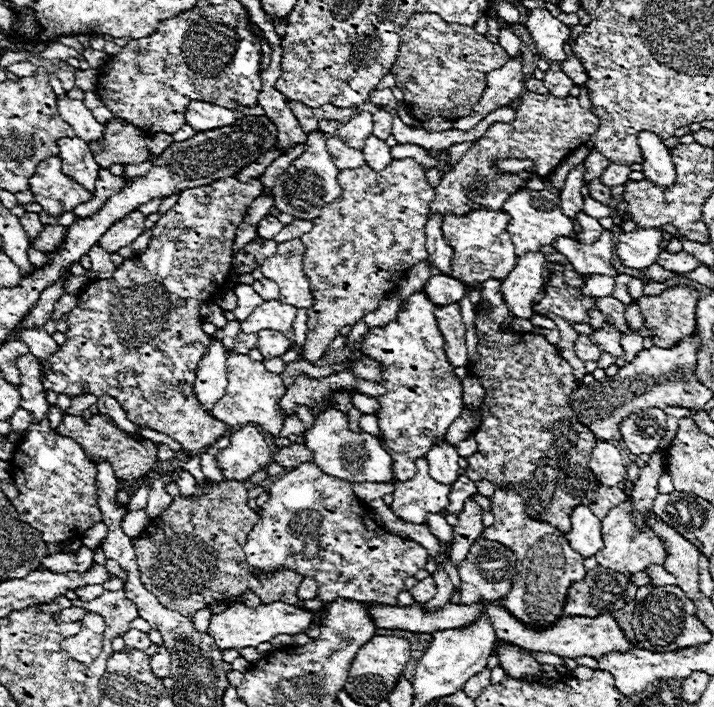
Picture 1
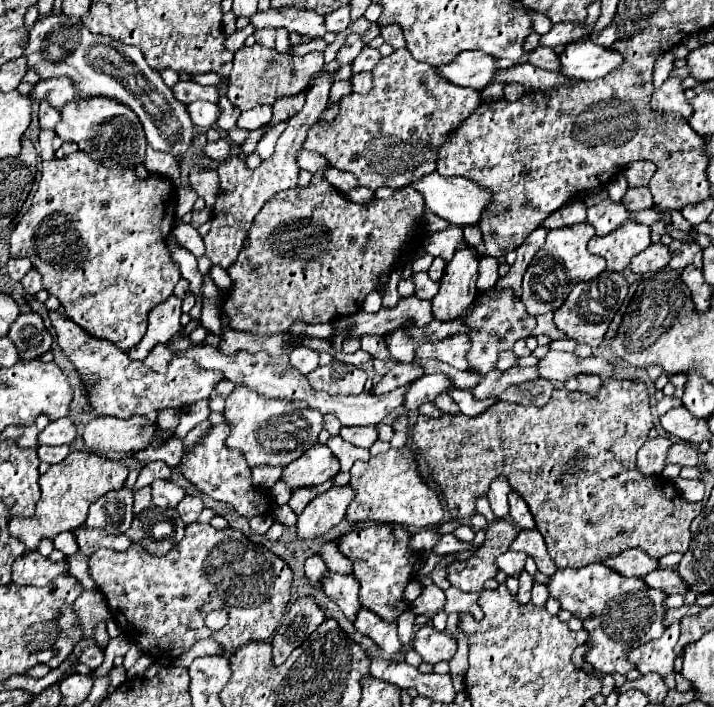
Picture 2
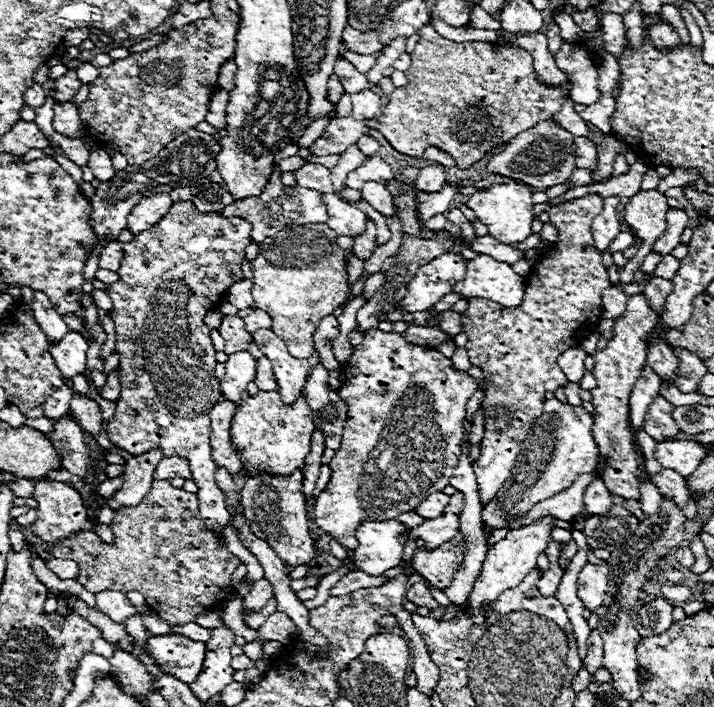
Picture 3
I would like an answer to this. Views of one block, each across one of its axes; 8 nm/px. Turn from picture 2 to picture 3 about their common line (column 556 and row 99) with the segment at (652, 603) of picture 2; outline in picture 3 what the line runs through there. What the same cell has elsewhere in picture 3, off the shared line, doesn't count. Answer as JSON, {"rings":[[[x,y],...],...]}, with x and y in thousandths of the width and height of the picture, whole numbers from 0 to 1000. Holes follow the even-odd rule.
{"rings":[[[787,59],[787,68],[776,76],[782,93],[798,105],[801,127],[798,139],[804,147],[826,150],[840,141],[843,130],[838,127],[838,102],[832,79],[815,59]]]}

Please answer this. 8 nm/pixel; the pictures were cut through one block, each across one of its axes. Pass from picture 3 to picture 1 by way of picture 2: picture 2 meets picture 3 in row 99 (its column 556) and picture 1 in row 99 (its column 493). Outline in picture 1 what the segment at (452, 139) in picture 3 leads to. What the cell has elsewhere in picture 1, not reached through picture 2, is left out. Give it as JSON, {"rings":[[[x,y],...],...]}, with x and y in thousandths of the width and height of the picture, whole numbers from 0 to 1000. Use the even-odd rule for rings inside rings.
{"rings":[[[583,17],[580,23],[574,23],[574,31],[569,31],[569,37],[560,45],[560,76],[546,102],[555,107],[555,122],[566,130],[569,150],[583,170],[594,173],[611,164],[619,164],[622,170],[641,170],[661,161],[661,153],[672,144],[681,127],[683,102],[703,96],[711,85],[714,79],[700,62],[683,59],[681,51],[669,48],[664,40],[647,37],[647,34],[644,37],[627,34],[611,20]]]}

